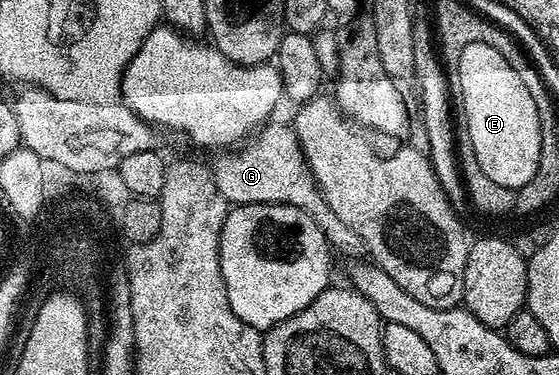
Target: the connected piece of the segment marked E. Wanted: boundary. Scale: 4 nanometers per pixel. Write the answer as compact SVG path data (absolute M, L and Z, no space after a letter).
M473 43L460 53L456 72L462 90L462 111L472 137L476 161L484 174L501 187L520 188L532 180L540 165L541 129L536 104L520 76L492 49Z

